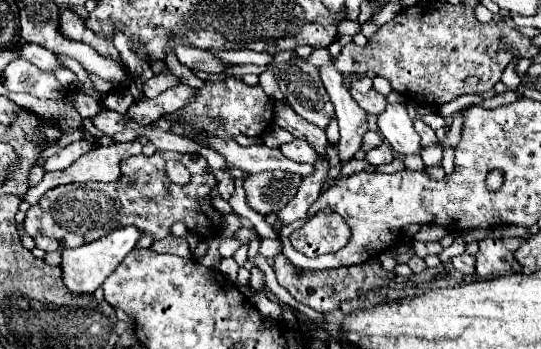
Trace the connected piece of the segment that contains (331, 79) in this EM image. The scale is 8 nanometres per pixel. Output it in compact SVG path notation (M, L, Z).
M334 63L324 65L318 71L320 71L320 77L322 77L322 85L328 91L330 101L336 109L336 119L338 119L338 125L340 125L338 151L340 151L342 163L346 163L360 149L362 137L368 131L366 111L350 97L348 89L342 83L342 75L334 67Z

